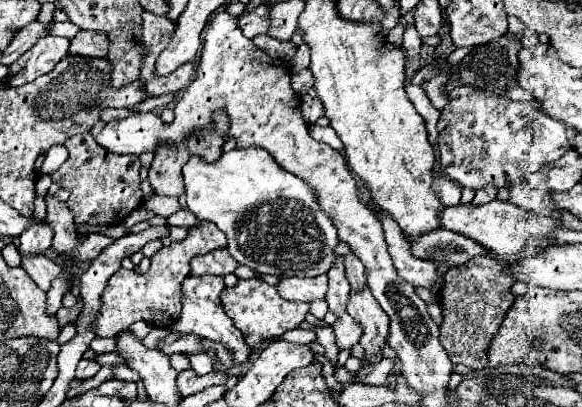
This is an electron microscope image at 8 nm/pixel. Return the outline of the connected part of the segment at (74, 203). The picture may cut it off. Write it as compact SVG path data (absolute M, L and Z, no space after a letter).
M93 134L71 136L65 142L65 148L69 150L69 158L51 174L51 178L55 184L59 184L59 188L71 192L65 204L75 216L75 224L119 224L141 206L143 192L139 188L139 156L113 154L99 146Z

